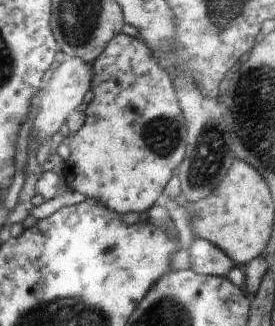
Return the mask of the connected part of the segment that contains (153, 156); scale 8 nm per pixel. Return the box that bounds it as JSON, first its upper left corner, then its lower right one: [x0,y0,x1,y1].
[61,32,187,218]

